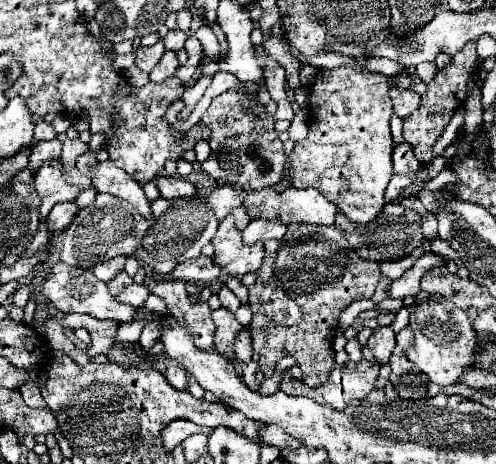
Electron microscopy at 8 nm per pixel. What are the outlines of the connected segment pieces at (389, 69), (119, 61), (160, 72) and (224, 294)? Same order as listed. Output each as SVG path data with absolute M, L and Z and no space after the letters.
M368 59L368 69L370 71L376 71L376 73L384 73L384 75L396 75L398 71L404 69L404 65L396 63L396 61L372 61Z
M126 53L126 55L116 55L112 61L112 69L118 73L124 73L126 69L130 69L134 65L134 53Z
M166 51L166 53L162 55L160 63L152 69L150 81L152 81L152 83L162 83L162 81L166 81L168 77L172 77L172 75L176 73L178 65L180 65L180 63L178 63L178 55L176 55L174 51Z
M224 285L220 291L218 291L218 297L220 297L220 303L222 303L222 307L226 307L226 309L230 309L232 313L236 313L236 309L240 307L240 299Z

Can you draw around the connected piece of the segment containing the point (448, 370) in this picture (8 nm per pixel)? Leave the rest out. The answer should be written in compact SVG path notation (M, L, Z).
M420 293L416 297L416 303L412 305L410 325L416 337L416 345L408 349L408 359L422 373L426 373L432 383L438 383L442 387L458 383L460 377L476 363L474 349L478 349L478 333L472 329L470 317L446 297L428 295L428 299L424 299L424 293Z

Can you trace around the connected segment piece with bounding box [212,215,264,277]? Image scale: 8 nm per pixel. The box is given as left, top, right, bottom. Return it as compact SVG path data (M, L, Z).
M228 215L224 221L220 221L220 227L216 231L216 237L212 239L212 245L216 247L216 263L234 277L242 277L248 271L258 271L264 259L264 243L252 243L246 245L242 241L242 231L236 229L236 219Z

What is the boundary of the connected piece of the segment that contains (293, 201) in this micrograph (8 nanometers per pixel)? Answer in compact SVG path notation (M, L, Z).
M272 189L262 191L248 191L246 205L252 217L268 217L272 221L288 223L316 223L316 225L334 225L338 207L332 205L326 197L322 197L316 189L286 189L284 193L272 193Z

